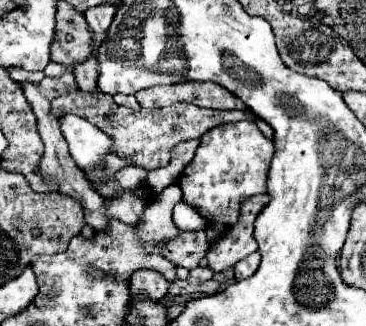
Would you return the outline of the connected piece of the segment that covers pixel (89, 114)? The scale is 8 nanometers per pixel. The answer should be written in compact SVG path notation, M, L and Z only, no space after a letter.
M76 90L76 94L64 94L56 100L52 100L50 110L54 116L64 116L64 114L76 114L88 122L92 122L98 130L108 134L114 142L114 154L120 158L130 160L132 166L144 168L144 170L154 170L168 166L170 162L170 150L184 140L190 138L200 138L204 132L212 130L214 126L236 122L236 120L256 120L256 116L250 110L208 110L192 104L172 104L166 108L142 108L142 110L130 110L124 106L116 106L112 96L96 92L96 94L84 94L82 90Z

